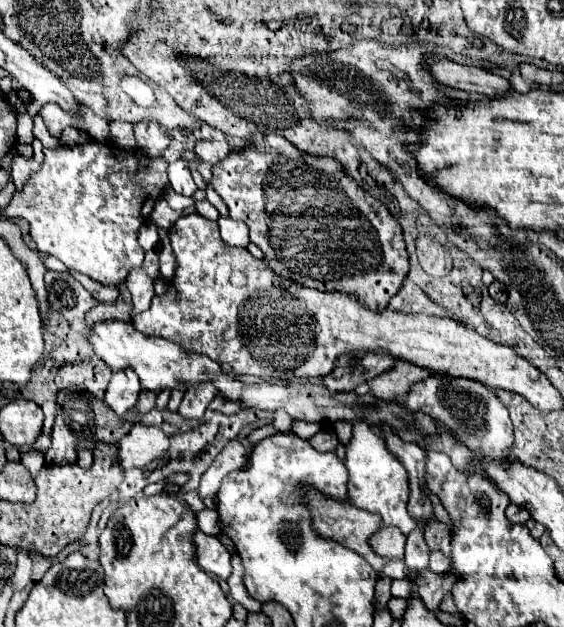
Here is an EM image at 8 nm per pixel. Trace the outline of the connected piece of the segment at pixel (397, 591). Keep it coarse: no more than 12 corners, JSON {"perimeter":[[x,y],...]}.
{"perimeter":[[407,579],[392,581],[393,597],[409,599],[412,585]]}

